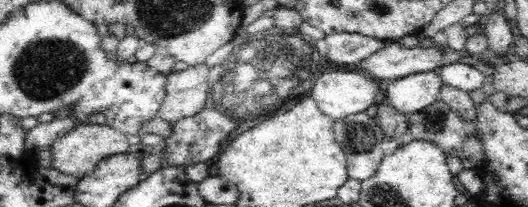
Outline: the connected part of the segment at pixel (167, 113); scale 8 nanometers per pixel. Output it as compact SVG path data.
M202 63L168 73L166 98L158 110L158 117L174 123L202 110L207 102L209 69Z

